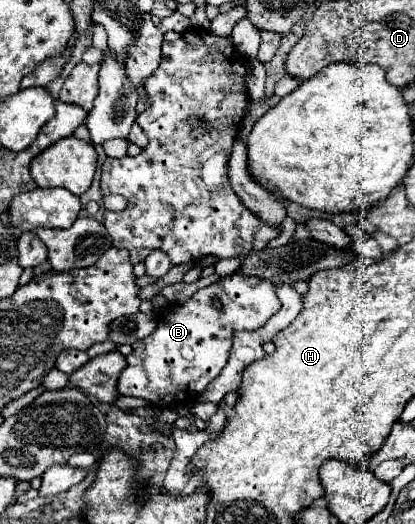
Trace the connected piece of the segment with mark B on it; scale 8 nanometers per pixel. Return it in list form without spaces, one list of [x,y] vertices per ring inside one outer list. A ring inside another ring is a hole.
[[[233,273],[199,289],[185,303],[167,307],[153,335],[133,345],[127,367],[117,379],[119,395],[139,397],[155,407],[193,405],[195,401],[191,399],[201,395],[225,367],[231,349],[231,331],[257,331],[279,309],[281,301],[275,295],[275,285],[259,277]],[[213,301],[219,301],[221,309],[213,307]]]

